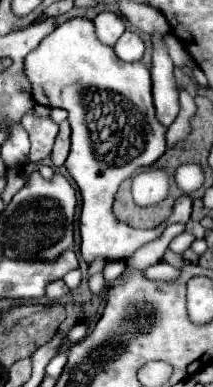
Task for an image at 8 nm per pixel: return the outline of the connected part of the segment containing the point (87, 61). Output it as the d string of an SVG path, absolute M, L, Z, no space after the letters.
M71 18L59 24L49 36L41 40L41 44L25 56L23 62L25 76L31 86L31 96L37 104L49 108L63 108L69 112L71 122L71 152L65 162L67 172L75 180L83 196L81 208L81 256L87 264L95 258L103 258L105 262L127 260L137 248L157 240L163 230L173 222L187 222L191 216L191 204L175 204L173 214L161 224L161 228L153 230L137 230L123 222L119 222L113 212L113 196L119 184L135 174L137 168L153 164L167 148L165 132L167 128L155 118L155 106L151 100L151 76L149 68L143 62L123 62L115 56L111 46L105 46L95 36L95 26L87 18Z

